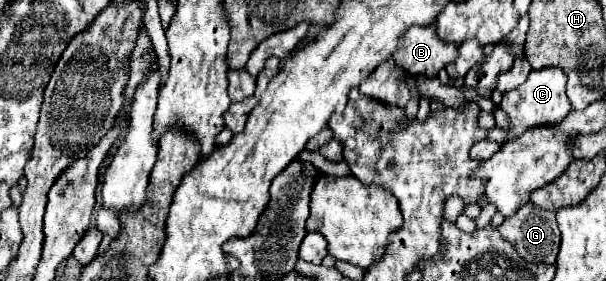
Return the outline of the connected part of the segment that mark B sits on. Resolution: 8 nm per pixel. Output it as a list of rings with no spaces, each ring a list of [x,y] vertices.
[[[415,26],[403,32],[399,48],[393,52],[395,64],[409,74],[437,76],[451,60],[455,60],[457,46],[439,40],[435,26]]]

